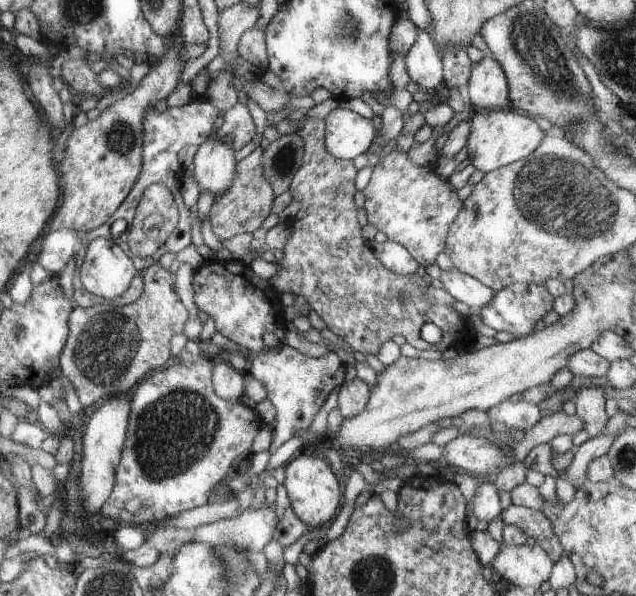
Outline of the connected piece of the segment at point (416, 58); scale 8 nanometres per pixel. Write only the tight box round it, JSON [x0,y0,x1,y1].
[405,29,443,91]

